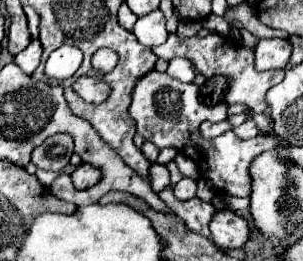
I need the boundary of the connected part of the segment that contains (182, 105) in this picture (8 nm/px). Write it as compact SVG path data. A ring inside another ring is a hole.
M157 70L143 76L139 80L139 86L135 86L133 102L129 106L129 114L137 122L137 132L143 138L151 140L159 150L175 148L177 152L187 154L189 158L195 160L201 174L207 180L211 180L211 184L213 184L213 188L217 188L217 192L227 192L231 196L249 196L251 194L251 174L249 174L251 162L259 154L263 154L267 150L273 150L277 146L277 142L271 136L265 138L263 134L248 140L235 138L237 142L243 142L239 146L235 144L235 152L233 152L233 146L231 146L229 156L235 156L235 158L229 158L229 160L219 158L217 160L217 144L213 148L213 140L209 144L207 140L203 140L197 134L199 134L201 122L205 122L205 120L221 122L223 118L227 118L227 104L205 106L199 100L199 86L183 84L183 82L171 78L169 74L163 74L163 72L157 72Z

